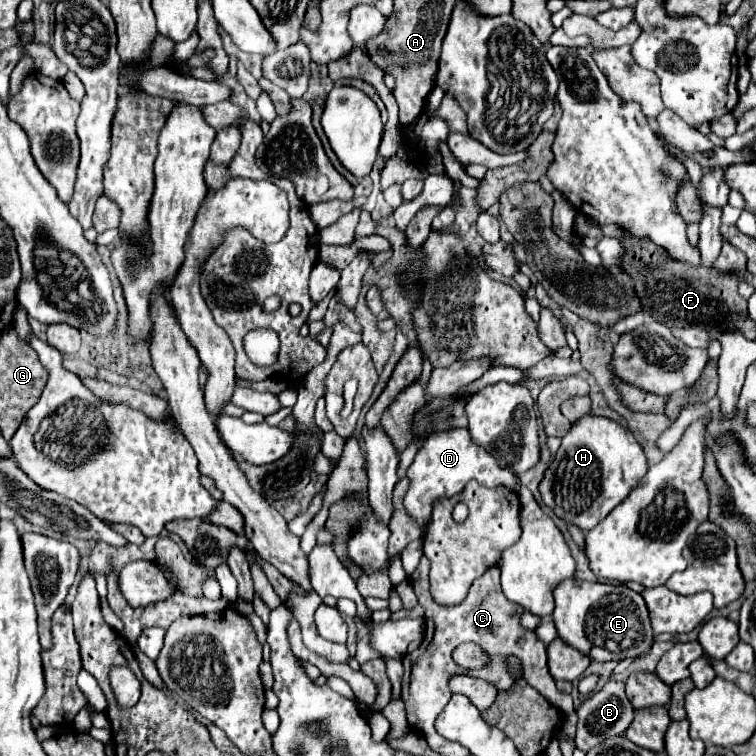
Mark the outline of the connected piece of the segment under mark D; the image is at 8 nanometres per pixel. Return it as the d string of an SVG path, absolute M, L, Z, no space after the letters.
M458 427L430 435L430 439L426 439L426 443L416 453L416 459L410 465L406 475L410 477L410 489L404 497L404 505L406 505L408 513L412 517L416 517L420 529L426 529L426 523L430 521L430 511L432 511L434 499L454 497L454 495L462 493L466 483L472 479L484 487L504 485L504 487L518 489L514 475L510 471L502 469L496 463L496 459L486 453L486 449L482 445L474 443L468 429L458 429Z

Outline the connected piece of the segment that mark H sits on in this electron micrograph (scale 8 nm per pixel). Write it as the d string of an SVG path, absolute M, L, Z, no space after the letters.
M588 415L574 423L562 437L562 445L550 467L544 471L538 491L556 517L580 527L582 531L590 531L630 495L646 471L646 455L630 429L612 419Z

